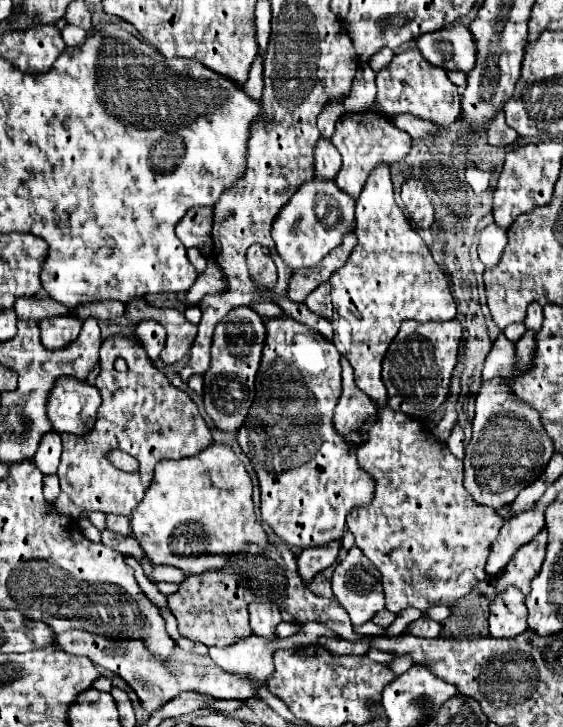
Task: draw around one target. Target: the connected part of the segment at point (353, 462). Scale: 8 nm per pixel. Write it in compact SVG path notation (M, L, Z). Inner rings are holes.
M281 316L281 318L263 318L267 324L267 344L263 348L263 360L261 360L261 368L259 368L259 380L257 380L257 396L253 400L253 406L249 410L247 420L243 422L243 426L237 432L237 440L241 450L249 456L257 478L259 478L259 486L261 486L261 518L265 524L271 526L271 530L289 546L295 548L311 548L311 546L325 546L331 542L339 542L343 538L345 532L345 518L351 510L355 508L363 508L367 504L371 504L373 496L375 496L375 480L369 472L365 472L359 462L357 462L357 448L351 446L333 426L333 410L335 404L339 402L341 396L341 364L339 358L341 354L337 352L335 344L325 340L319 332L315 332L313 328L307 328L303 324L299 324L297 320L293 320L291 316Z

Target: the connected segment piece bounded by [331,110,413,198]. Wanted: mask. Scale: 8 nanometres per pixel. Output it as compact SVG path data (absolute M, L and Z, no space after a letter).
M375 110L345 114L339 120L331 142L335 144L335 148L343 156L343 166L341 166L335 182L339 184L339 188L343 188L347 194L351 194L355 198L359 196L367 176L379 164L395 164L395 162L407 158L411 152L411 146L413 146L413 138L405 130L397 128L389 116L375 112Z

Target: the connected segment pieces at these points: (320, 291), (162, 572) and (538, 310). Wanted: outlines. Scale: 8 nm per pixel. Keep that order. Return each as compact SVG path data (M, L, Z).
M325 282L325 284L321 284L319 288L315 288L315 290L311 292L311 296L307 296L307 300L305 300L305 304L307 304L307 308L309 308L311 312L315 312L315 314L319 314L319 316L323 316L323 318L327 318L327 320L329 320L331 314L333 314L329 290L331 290L331 286L329 286L329 282Z
M155 566L153 574L148 576L151 582L155 580L165 580L165 582L173 582L173 584L181 584L185 578L185 572L181 572L175 566Z
M531 302L529 308L527 308L525 326L527 326L527 330L535 330L537 332L541 328L541 324L543 324L543 308L539 304Z

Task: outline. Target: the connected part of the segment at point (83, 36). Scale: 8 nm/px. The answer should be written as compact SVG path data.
M65 26L61 30L61 36L63 36L67 46L79 46L79 44L83 44L87 40L89 32L85 32L83 28L77 28L77 26Z

